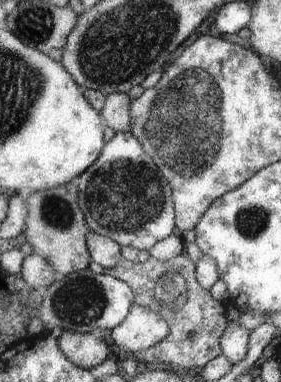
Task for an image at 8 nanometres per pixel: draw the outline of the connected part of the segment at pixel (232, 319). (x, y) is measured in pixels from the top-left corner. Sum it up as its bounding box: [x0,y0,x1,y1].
[221,306,252,366]

